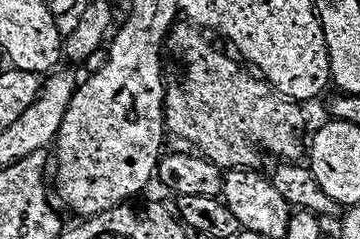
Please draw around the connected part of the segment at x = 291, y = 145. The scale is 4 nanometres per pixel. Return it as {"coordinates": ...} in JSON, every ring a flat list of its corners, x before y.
{"coordinates":[[181,20,174,25,173,29,167,35,167,46,174,50,175,53,181,57,181,62,185,65,185,79,182,82,177,82,168,87,165,91,165,130,168,133,173,133,175,137,182,138,185,142,190,142,190,147,196,148,201,157,211,160,216,166,222,168,253,168,258,165,257,163,257,150,266,150,269,154,282,154,282,159,297,160,303,154,303,142,301,146,301,137,305,134,305,118,301,115,302,107,298,103,284,98,282,94,278,94,264,78,258,76,252,69,246,68,236,57,228,58,221,50,216,50,215,47,209,46,205,50,204,42,206,35,202,33,198,27,190,24,188,21]]}

